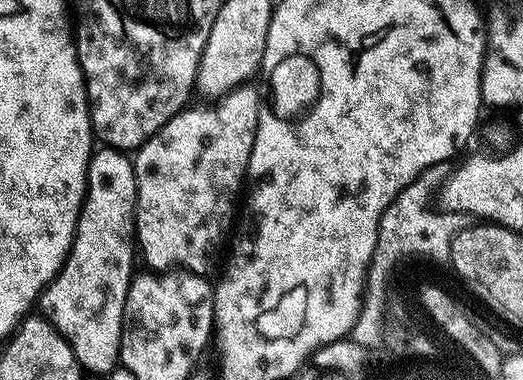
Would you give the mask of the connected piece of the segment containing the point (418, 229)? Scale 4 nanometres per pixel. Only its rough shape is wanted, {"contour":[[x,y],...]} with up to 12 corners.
{"contour":[[433,164],[387,206],[352,340],[381,336],[382,289],[397,257],[443,254],[466,212],[432,208],[451,171]]}

